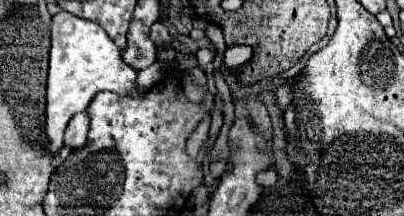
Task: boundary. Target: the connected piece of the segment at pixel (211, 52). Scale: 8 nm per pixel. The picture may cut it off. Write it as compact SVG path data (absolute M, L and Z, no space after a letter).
M200 47L200 49L198 49L198 53L196 53L198 65L204 69L208 63L212 63L214 55L216 55L216 49L214 49L214 47Z

